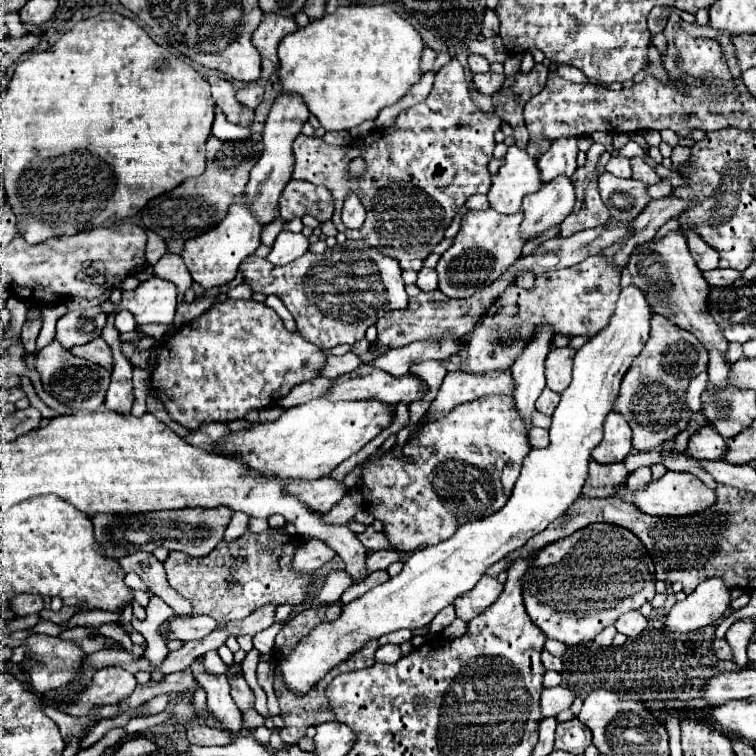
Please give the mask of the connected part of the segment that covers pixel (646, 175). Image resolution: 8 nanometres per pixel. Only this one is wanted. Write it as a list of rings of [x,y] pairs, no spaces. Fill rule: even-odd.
[[[633,158],[633,178],[639,180],[639,182],[645,182],[645,184],[661,182],[657,172],[651,166],[647,166],[641,158]]]

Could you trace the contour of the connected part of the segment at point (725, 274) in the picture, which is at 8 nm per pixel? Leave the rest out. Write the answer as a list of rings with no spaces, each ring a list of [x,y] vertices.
[[[723,268],[703,272],[703,278],[709,282],[709,286],[731,286],[739,276],[741,274],[737,270],[723,270]]]

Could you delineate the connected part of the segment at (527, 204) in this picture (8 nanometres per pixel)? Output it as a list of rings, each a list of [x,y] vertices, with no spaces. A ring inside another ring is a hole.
[[[557,176],[553,182],[541,186],[541,190],[523,198],[523,224],[521,236],[533,240],[541,232],[557,226],[571,214],[575,204],[575,190],[569,176]]]

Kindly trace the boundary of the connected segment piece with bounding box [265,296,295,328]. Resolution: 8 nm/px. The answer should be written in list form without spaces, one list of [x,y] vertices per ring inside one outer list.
[[[267,296],[267,300],[265,300],[265,304],[269,306],[269,308],[273,308],[283,320],[285,320],[285,324],[291,328],[291,326],[295,326],[295,320],[293,320],[293,316],[289,314],[289,310],[285,308],[285,304],[277,298],[277,296]]]

